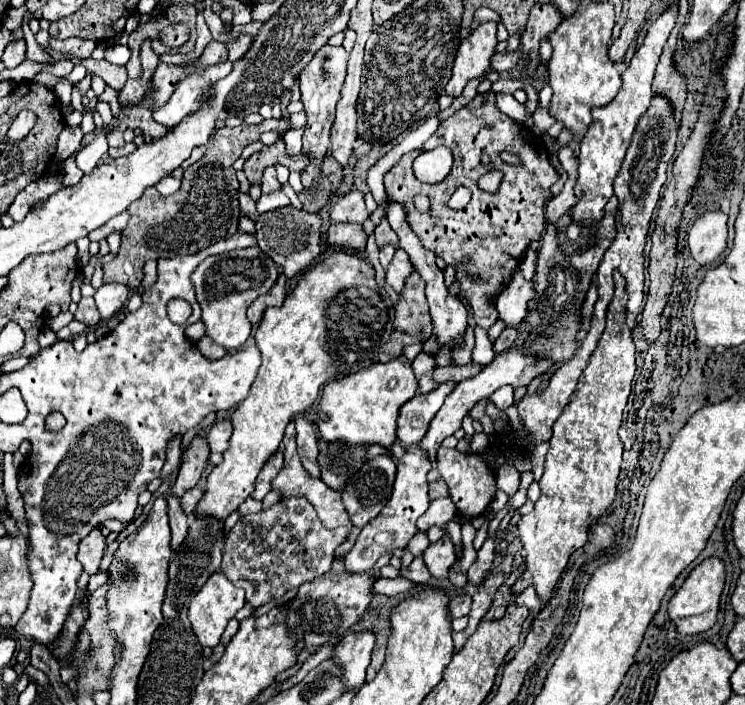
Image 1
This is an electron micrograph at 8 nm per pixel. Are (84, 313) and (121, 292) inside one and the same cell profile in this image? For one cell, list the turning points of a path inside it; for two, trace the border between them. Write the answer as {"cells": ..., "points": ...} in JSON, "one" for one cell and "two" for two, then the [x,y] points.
{"cells":"two","points":[[94,297],[102,321]]}

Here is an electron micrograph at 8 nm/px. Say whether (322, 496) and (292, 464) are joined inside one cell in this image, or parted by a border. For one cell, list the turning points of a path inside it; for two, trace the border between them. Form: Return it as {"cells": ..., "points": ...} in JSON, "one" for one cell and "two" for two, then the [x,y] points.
{"cells":"one","points":[[308,482]]}

